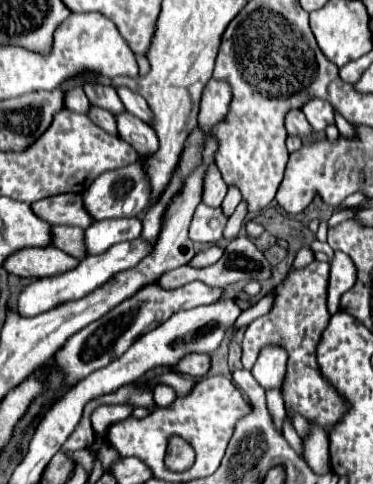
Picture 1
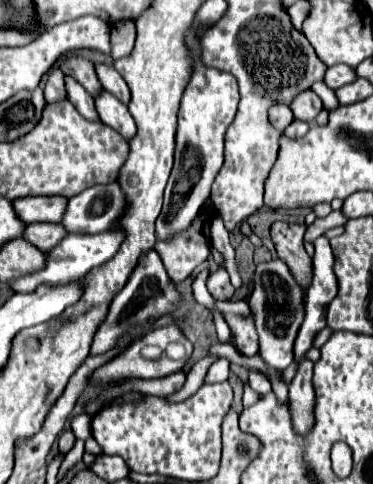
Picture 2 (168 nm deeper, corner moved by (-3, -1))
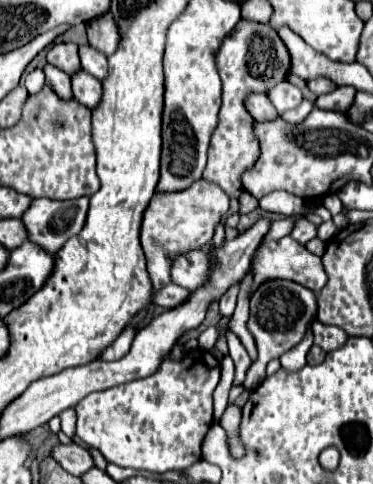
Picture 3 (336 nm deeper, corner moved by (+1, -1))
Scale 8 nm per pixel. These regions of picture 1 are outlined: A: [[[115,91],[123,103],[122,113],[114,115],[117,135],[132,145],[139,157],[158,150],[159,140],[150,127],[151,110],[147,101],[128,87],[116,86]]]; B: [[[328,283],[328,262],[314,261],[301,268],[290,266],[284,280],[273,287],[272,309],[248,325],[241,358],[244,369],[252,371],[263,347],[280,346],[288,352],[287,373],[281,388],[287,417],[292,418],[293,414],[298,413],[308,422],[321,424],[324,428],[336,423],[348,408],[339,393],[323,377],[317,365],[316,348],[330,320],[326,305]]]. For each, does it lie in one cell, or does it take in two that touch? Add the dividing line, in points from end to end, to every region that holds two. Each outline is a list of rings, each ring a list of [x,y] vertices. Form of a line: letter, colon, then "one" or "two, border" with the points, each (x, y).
A: two, border (124, 110), (131, 112), (148, 123)
B: one

